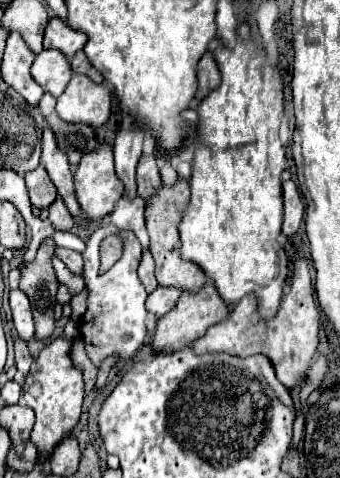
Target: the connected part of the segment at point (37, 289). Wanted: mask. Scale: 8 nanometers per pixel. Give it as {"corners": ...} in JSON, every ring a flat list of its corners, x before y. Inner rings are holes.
{"corners":[[51,238,43,240,35,260,21,264,21,284,19,288,29,296,35,316,37,338,47,338,53,334,53,306,59,280,55,276,51,258,55,252,55,242]]}

